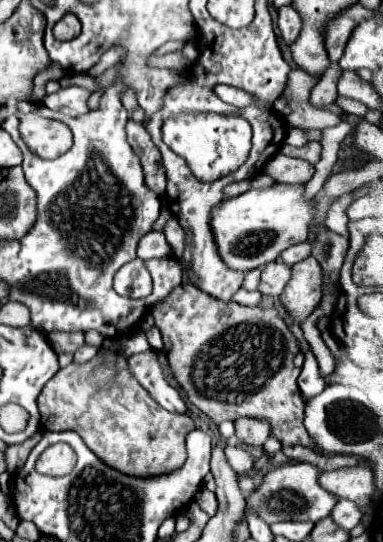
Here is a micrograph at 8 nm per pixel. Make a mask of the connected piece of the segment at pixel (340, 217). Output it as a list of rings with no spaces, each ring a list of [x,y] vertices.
[[[356,190],[356,192],[352,192],[352,194],[346,194],[346,196],[340,196],[332,206],[330,206],[330,210],[328,210],[328,216],[326,216],[326,226],[330,228],[330,230],[334,230],[336,234],[342,234],[342,236],[350,236],[348,234],[348,218],[346,218],[346,208],[348,208],[348,204],[352,202],[352,200],[356,200],[358,196],[364,196],[364,192],[362,190]]]

